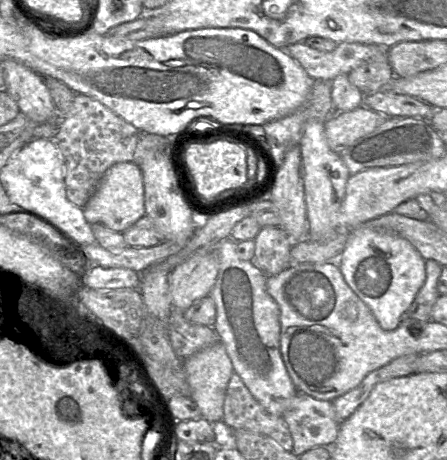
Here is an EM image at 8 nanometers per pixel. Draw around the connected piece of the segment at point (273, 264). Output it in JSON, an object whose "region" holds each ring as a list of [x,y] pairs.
{"region":[[[262,227],[255,241],[252,264],[268,276],[277,275],[290,266],[290,250],[294,244],[281,227]]]}

